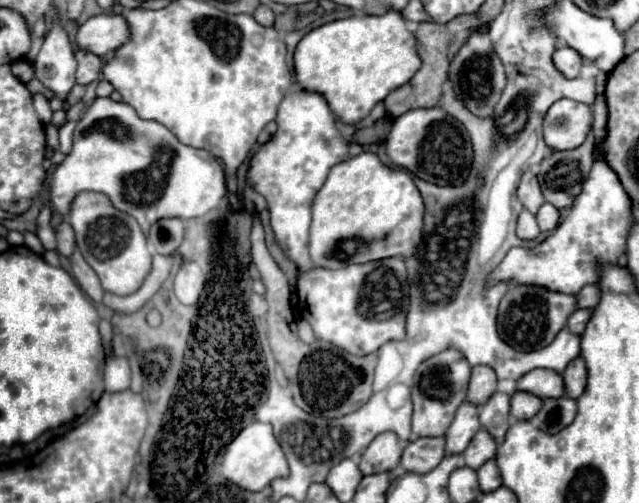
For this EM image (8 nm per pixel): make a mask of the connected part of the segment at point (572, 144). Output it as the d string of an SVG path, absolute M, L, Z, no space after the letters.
M557 100L543 122L547 146L553 150L571 150L585 142L593 124L593 108L575 100Z

